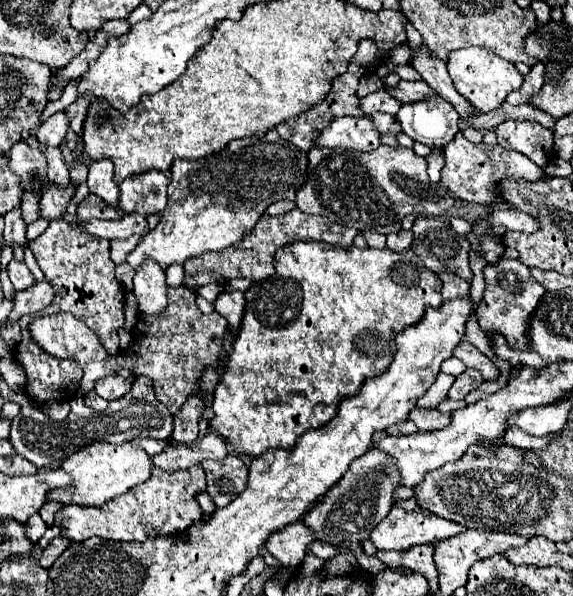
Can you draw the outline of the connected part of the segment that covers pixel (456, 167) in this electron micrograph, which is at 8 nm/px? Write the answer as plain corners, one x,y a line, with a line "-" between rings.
462,133
454,137
452,143
444,147
444,167
442,167
442,185
456,197
468,203
476,205
492,205
500,201
500,185
504,179
524,179
534,181
544,177
544,171
532,163
526,155
520,155
518,151
508,151
500,145
486,145
478,143
472,145

